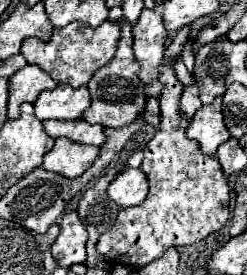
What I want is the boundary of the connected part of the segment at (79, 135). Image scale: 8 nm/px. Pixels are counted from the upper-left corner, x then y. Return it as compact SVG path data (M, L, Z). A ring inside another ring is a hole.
M75 120L75 122L43 122L47 134L51 134L51 138L69 138L73 142L79 144L93 144L93 146L101 146L107 136L105 136L105 128L99 124L89 124L85 120Z

